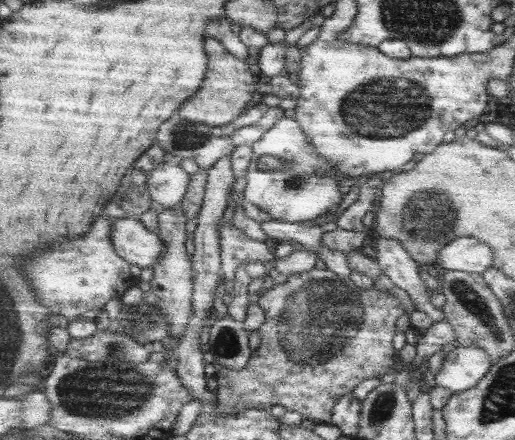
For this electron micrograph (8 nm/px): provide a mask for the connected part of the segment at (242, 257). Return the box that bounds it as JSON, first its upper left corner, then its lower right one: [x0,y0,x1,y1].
[219,217,279,287]

